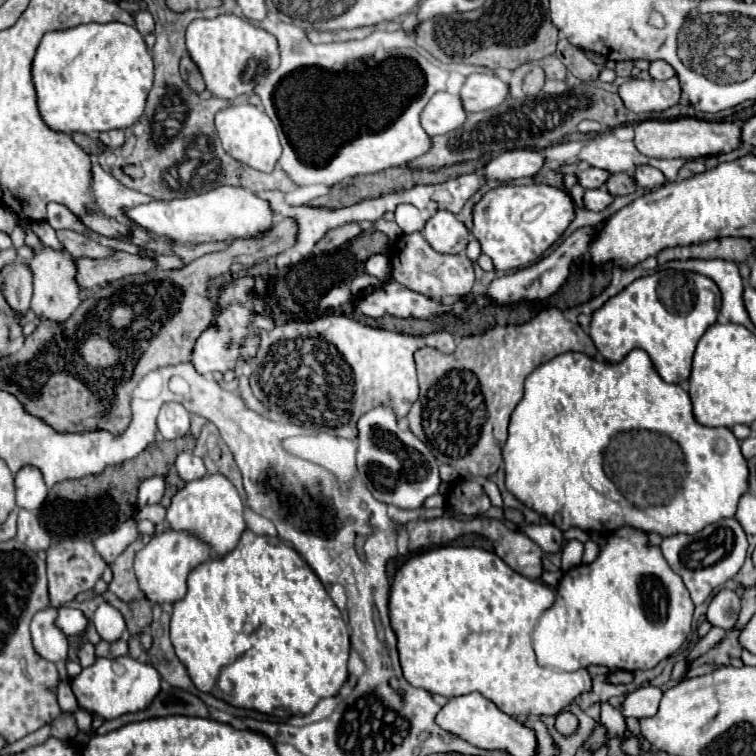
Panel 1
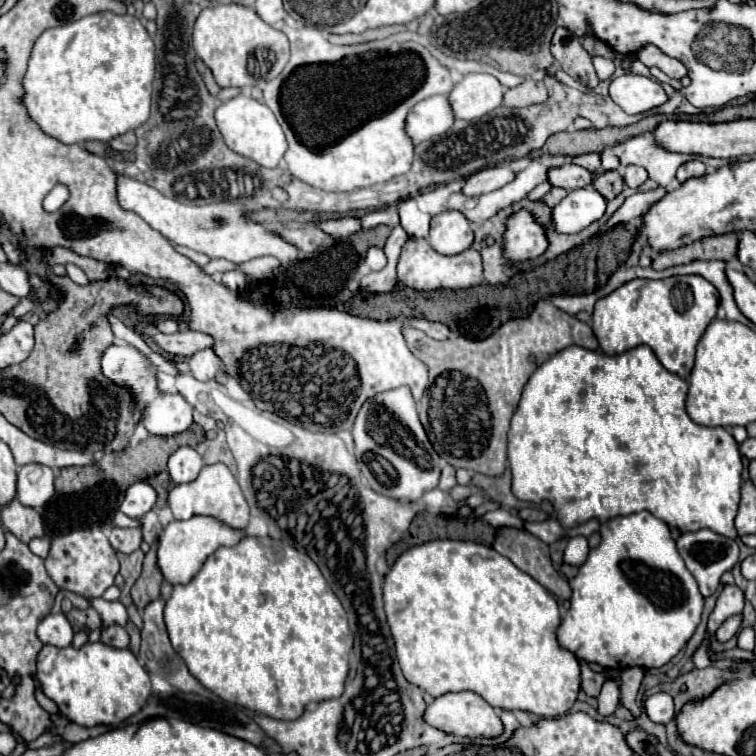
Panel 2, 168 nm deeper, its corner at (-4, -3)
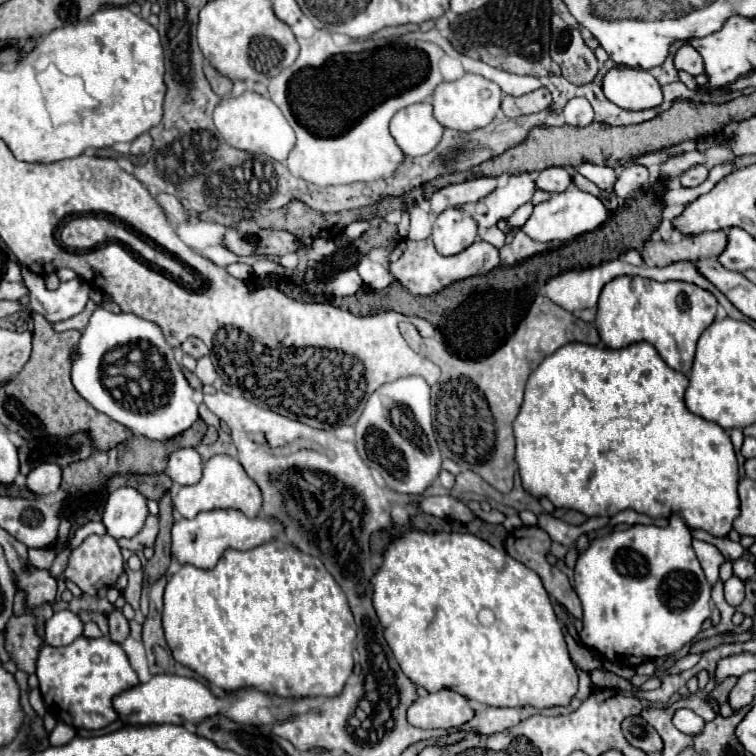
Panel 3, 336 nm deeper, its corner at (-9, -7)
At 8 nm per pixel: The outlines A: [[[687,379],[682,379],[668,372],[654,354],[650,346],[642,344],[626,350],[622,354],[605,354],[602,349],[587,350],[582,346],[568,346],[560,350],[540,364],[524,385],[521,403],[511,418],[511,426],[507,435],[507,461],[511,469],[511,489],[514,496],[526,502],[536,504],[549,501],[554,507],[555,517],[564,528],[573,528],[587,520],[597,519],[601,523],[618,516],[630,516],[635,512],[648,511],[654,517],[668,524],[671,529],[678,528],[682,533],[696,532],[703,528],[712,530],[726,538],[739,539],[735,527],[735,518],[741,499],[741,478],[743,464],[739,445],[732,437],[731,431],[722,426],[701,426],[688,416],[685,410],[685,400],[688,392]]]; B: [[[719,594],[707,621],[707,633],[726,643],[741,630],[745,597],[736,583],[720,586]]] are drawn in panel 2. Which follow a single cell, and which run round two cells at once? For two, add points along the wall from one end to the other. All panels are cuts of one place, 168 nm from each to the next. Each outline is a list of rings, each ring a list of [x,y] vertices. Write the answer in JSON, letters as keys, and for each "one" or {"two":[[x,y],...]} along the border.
{"A":"one","B":{"two":[[740,615],[738,613],[731,615],[714,632],[715,634]]}}

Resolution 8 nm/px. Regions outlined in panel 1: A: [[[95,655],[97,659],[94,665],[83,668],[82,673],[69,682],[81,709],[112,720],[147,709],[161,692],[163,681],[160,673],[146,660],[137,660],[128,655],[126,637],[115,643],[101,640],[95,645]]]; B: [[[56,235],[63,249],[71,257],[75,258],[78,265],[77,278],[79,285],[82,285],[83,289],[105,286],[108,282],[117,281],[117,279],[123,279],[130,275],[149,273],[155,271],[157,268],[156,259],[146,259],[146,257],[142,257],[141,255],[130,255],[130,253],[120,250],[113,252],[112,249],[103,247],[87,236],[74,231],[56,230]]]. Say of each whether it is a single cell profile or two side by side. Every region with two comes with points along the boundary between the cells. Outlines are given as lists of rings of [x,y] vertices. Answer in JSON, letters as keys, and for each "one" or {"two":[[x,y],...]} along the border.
{"A":{"two":[[127,655],[123,654],[115,658],[105,658],[102,656],[97,658]]},"B":{"two":[[113,252],[101,258],[75,258]]}}

